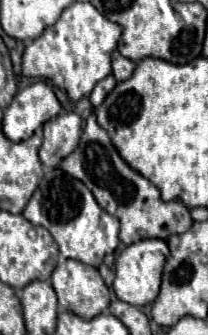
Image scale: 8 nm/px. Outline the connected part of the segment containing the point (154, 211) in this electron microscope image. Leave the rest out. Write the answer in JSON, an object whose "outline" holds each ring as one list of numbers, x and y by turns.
{"outline":[[90,114,80,138,78,148,60,162,60,168,78,178,96,198,96,202,120,220,120,240,124,244,134,244,142,238,162,238,168,240,172,234,184,234,192,226,188,208,182,202,162,202,160,190,146,180,142,174,126,166,114,148,108,132,98,124,96,114]]}

